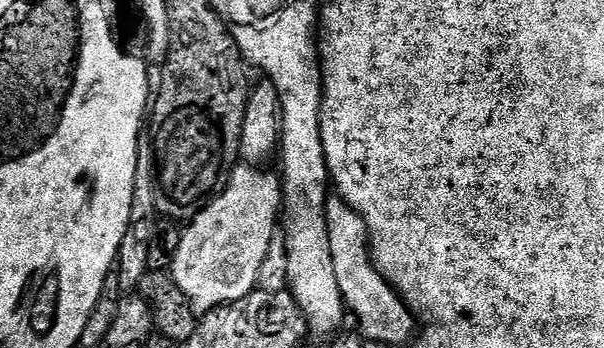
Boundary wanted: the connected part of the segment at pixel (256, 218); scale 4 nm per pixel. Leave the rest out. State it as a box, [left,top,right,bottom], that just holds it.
[169,163,284,319]

